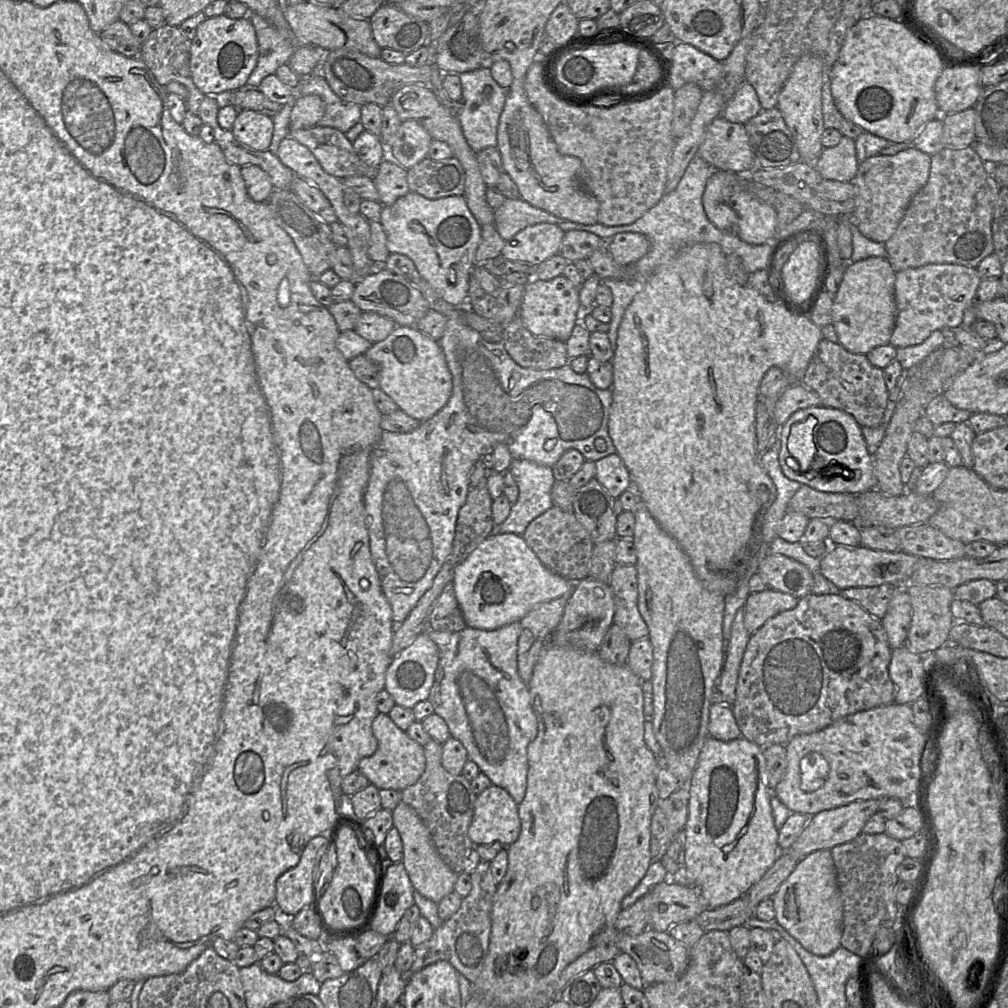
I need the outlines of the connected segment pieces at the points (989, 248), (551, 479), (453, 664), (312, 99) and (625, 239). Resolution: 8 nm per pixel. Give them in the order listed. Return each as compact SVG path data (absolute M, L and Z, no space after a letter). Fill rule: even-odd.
M972 147L943 148L931 155L927 182L914 195L896 231L885 242L894 271L930 263L976 268L994 251L991 225L1000 188Z
M461 317L447 318L439 345L452 375L453 390L448 402L432 418L420 422L412 432L383 431L370 455L370 478L364 493L370 551L396 625L408 617L450 555L458 513L469 493L473 466L484 454L492 452L496 444L507 445L513 457L508 470L519 487L519 497L512 504L506 520L494 526L491 534L523 535L531 521L554 506L551 497L556 481L553 467L567 450L580 451L590 462L617 452L608 431L612 389L597 388L587 373L578 374L569 364L547 370L521 367L507 353L503 340L499 343L485 341ZM597 439L606 442L604 452L595 448Z
M513 622L496 630L482 630L467 626L458 632L431 629L426 632L439 649L435 681L428 697L434 713L445 720L451 736L463 744L469 759L478 765L491 783L505 789L519 805L527 789L529 768L527 747L538 733L538 721L531 706L529 687L518 673L520 622Z
M318 95L296 96L291 110L290 129L306 129L317 126L324 116L325 109L325 102Z
M618 233L606 242L607 249L619 265L634 265L650 249L648 238L640 233Z

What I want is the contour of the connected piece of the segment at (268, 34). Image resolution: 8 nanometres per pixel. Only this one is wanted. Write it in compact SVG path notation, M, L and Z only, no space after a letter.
M249 13L248 16L255 29L259 55L246 86L257 88L266 76L275 74L279 66L287 64L296 48L302 43L297 40L294 33L291 37L283 37L261 16L255 13Z

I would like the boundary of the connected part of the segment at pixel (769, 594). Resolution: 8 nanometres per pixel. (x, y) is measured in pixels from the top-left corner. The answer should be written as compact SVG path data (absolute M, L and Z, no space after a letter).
M766 589L750 593L744 605L744 625L749 634L754 634L775 615L797 606L797 598L781 591Z

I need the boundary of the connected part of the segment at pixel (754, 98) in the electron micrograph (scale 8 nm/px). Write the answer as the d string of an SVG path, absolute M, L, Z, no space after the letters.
M744 81L725 105L721 116L729 122L745 124L761 111L762 107L755 88Z

